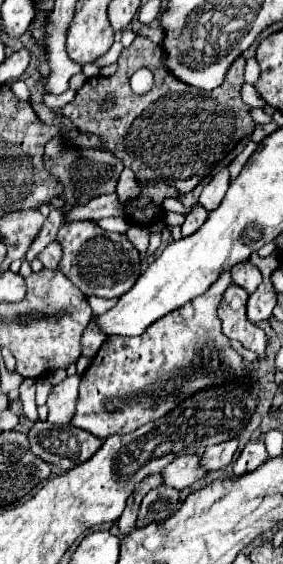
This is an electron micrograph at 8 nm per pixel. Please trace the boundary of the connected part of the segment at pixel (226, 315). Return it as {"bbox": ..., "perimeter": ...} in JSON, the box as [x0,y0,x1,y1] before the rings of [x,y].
{"bbox":[219,285,265,357],"perimeter":[[[231,285],[225,291],[225,297],[219,305],[219,317],[223,321],[223,333],[229,339],[237,339],[245,349],[255,351],[259,357],[265,355],[265,333],[247,321],[245,317],[245,301],[247,301],[245,289]]]}

